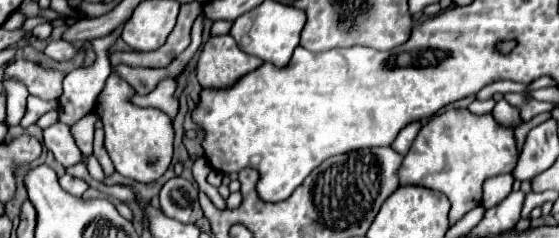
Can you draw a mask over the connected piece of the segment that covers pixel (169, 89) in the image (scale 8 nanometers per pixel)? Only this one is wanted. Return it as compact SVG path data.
M168 78L162 80L152 92L140 96L135 94L132 97L132 103L140 107L155 107L162 112L166 112L170 116L170 120L176 118L178 114L178 98L176 98L176 80Z

